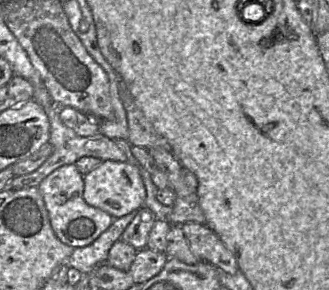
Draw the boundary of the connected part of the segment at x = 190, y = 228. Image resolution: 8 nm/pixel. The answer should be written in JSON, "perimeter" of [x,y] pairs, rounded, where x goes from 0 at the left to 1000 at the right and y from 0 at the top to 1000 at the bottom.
{"perimeter":[[[565,766],[550,776],[550,793],[578,862],[614,900],[626,900],[696,945],[726,934],[714,886],[684,852],[663,810],[626,772]]]}

